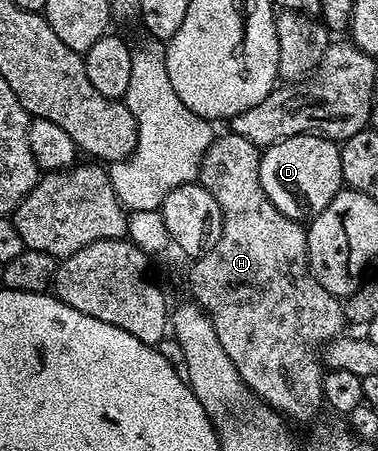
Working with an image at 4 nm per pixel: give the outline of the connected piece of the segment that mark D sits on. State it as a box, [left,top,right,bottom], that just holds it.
[260,132,344,220]

